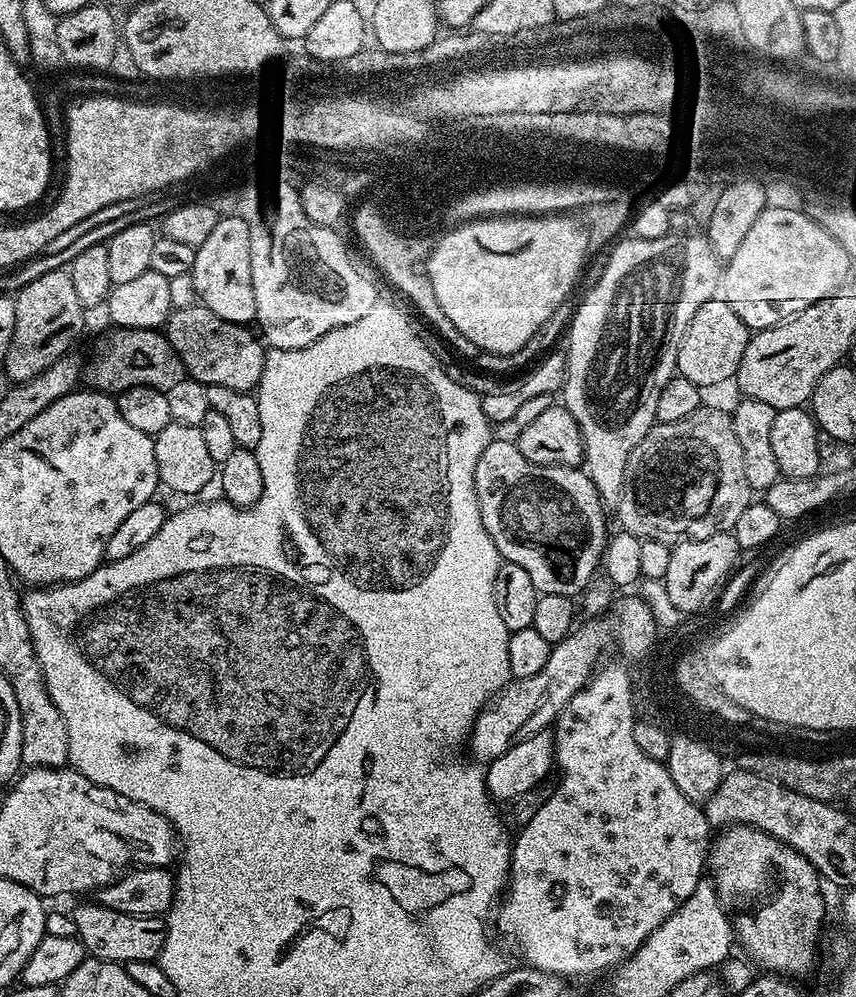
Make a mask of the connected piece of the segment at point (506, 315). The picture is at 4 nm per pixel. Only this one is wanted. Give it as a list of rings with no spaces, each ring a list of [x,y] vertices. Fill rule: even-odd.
[[[487,216],[457,223],[433,243],[427,269],[438,306],[482,352],[513,356],[571,294],[590,245],[585,225],[570,217]]]

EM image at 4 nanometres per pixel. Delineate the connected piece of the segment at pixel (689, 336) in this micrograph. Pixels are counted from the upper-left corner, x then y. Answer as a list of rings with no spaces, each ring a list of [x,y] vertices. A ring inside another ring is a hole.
[[[713,298],[699,306],[682,334],[678,346],[676,370],[690,382],[697,384],[701,390],[708,390],[715,384],[724,384],[735,377],[742,362],[742,354],[748,345],[750,330],[734,314],[734,310],[722,298]]]

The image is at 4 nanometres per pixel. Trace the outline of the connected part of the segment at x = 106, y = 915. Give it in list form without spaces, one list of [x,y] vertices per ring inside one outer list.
[[[98,902],[80,904],[71,909],[76,935],[84,944],[89,957],[109,960],[127,966],[130,962],[156,960],[166,942],[168,929],[165,921],[158,916],[135,916],[122,914],[122,910],[110,910]]]

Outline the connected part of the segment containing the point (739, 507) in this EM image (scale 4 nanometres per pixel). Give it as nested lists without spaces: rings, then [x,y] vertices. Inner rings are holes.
[[[702,406],[694,414],[678,422],[655,423],[652,429],[634,446],[626,462],[626,478],[622,482],[620,501],[614,512],[620,515],[619,527],[639,540],[653,540],[666,545],[681,540],[710,538],[719,532],[732,532],[742,510],[753,503],[754,493],[746,482],[742,463],[742,446],[734,434],[734,422],[727,411]]]

